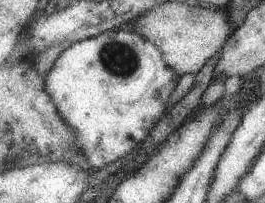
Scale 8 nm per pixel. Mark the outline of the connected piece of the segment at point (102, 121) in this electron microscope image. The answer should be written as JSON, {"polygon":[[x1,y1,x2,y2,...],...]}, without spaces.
{"polygon":[[132,27,111,29,100,35,73,43,56,62,47,80,48,91,54,96,66,121,78,132,78,147,91,156,91,164,109,166,149,138,166,115,169,100,181,82,181,75,166,61,162,48]]}

